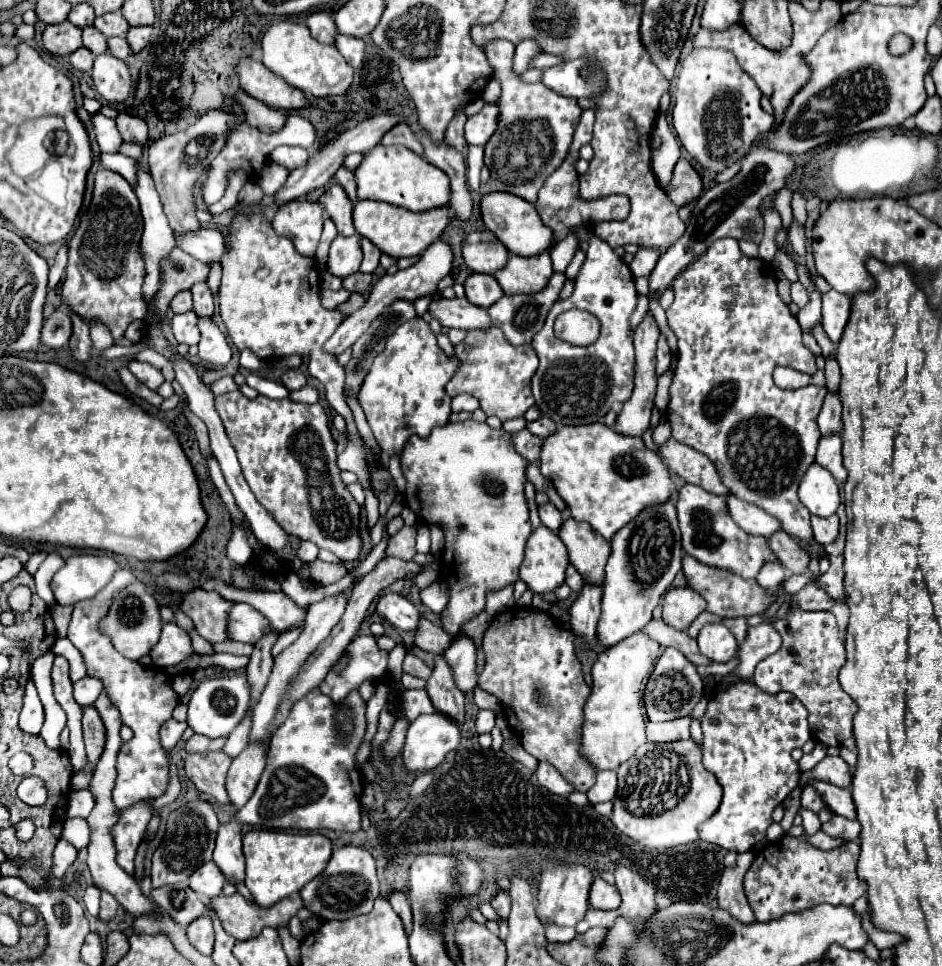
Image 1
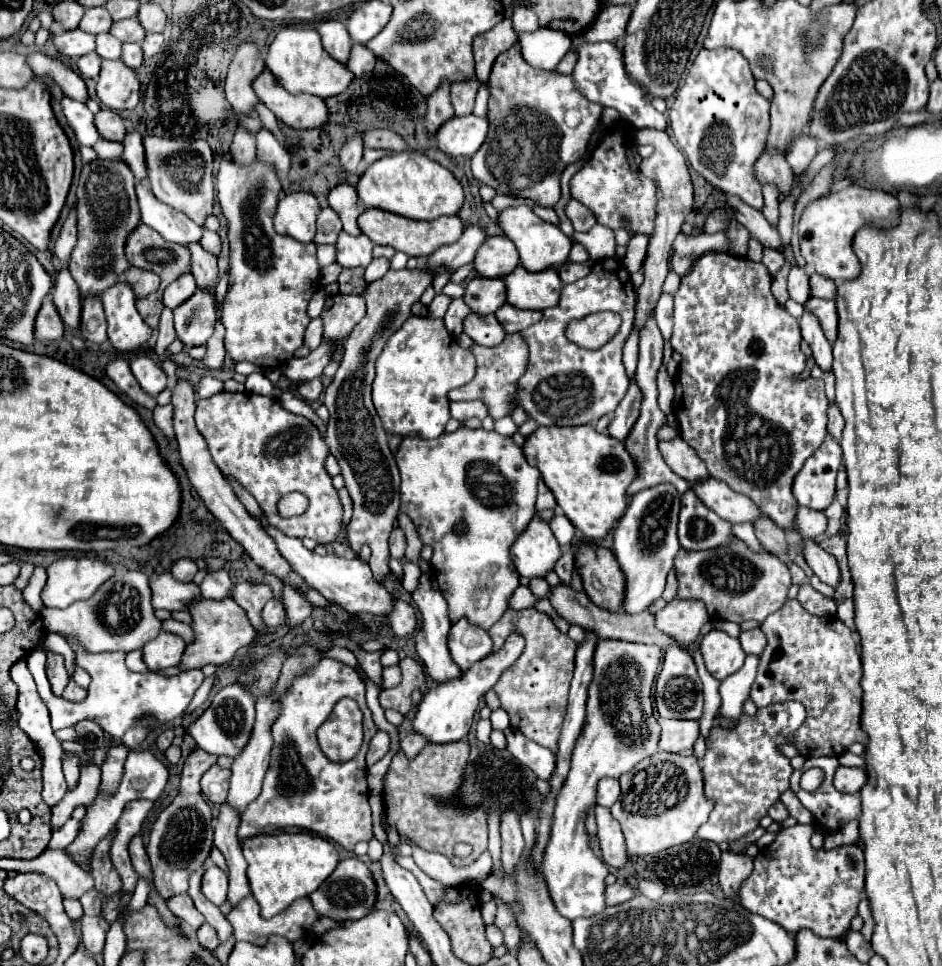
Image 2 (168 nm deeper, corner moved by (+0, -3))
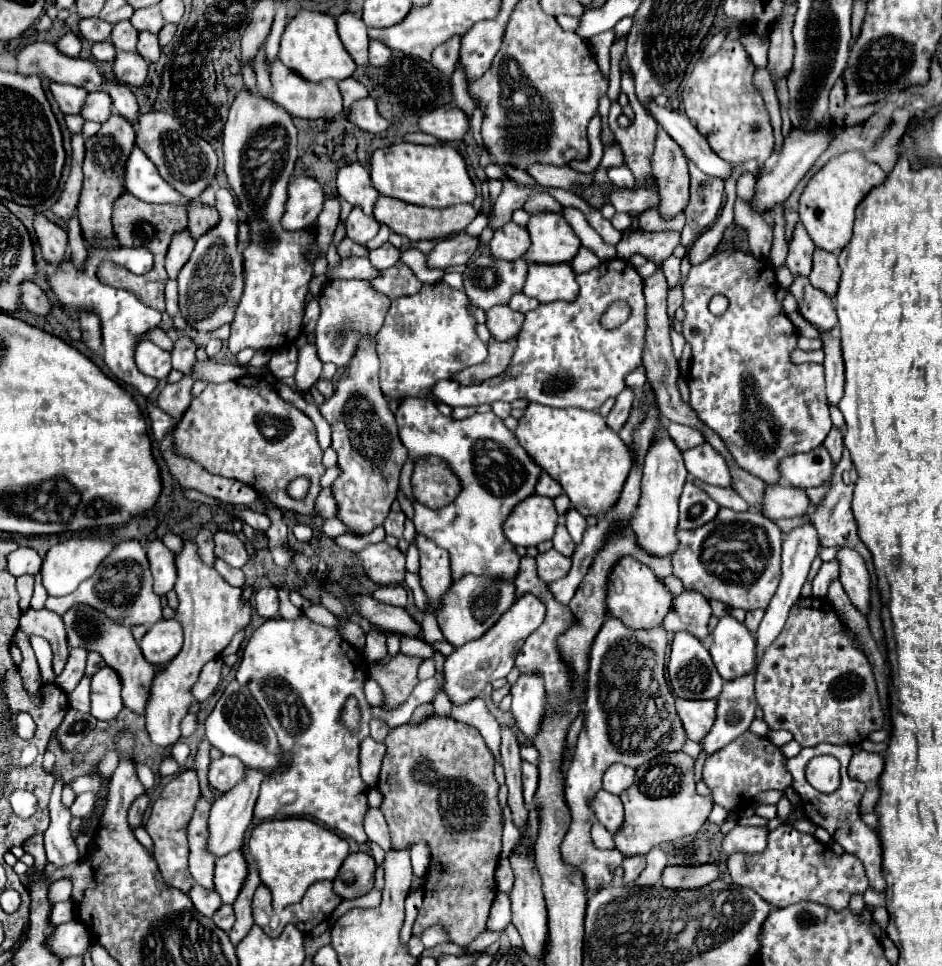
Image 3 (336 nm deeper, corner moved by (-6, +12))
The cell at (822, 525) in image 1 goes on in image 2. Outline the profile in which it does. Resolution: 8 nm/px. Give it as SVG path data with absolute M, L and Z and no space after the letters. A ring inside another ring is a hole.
M799 507L797 509L797 525L799 525L801 535L815 539L827 531L827 517L823 511Z

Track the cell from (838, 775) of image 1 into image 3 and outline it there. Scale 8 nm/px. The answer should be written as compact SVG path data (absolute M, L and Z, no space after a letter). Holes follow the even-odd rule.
M861 750L861 752L853 754L853 758L851 758L849 776L853 780L865 782L865 784L875 784L879 780L879 776L881 776L883 768L885 768L885 762L883 762L881 754Z

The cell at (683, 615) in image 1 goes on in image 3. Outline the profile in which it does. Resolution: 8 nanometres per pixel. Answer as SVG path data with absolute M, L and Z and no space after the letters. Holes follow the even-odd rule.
M683 592L683 594L675 596L673 606L663 620L663 628L669 632L691 632L695 638L705 642L709 638L709 630L707 630L709 618L711 618L711 606L709 606L707 598L701 596L699 592Z

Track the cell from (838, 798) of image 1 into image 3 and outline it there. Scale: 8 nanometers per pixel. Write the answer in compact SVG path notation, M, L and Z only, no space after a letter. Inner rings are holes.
M819 744L819 746L811 746L811 748L803 748L797 756L789 758L785 762L785 768L793 774L793 782L791 782L791 788L799 794L801 798L801 806L803 806L803 812L805 816L815 822L815 826L819 828L825 828L831 838L843 846L843 850L847 854L853 854L857 856L861 862L863 862L863 868L867 872L867 878L869 878L869 886L873 886L875 890L885 890L885 880L883 880L883 870L881 870L881 840L879 840L879 834L877 830L873 828L867 828L865 822L861 820L861 812L859 812L859 804L861 804L861 798L867 790L867 786L859 780L853 780L849 778L847 774L847 764L853 756L853 750L851 746L833 746L833 744ZM821 754L831 754L835 756L839 762L841 762L841 786L837 792L833 794L821 794L817 792L807 780L805 780L805 766L809 764L811 758L815 756L821 756Z

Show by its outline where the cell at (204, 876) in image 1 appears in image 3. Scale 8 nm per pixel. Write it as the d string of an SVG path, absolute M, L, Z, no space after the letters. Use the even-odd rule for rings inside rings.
M243 850L231 852L215 862L215 890L219 892L223 904L235 902L237 894L245 884L247 872L249 872L249 864L245 860Z

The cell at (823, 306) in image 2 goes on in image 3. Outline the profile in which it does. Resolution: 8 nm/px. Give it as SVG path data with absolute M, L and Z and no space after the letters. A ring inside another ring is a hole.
M795 276L789 292L795 296L801 316L811 322L817 330L825 332L837 326L837 314L833 308L833 300L827 298L819 288L811 286L807 276Z

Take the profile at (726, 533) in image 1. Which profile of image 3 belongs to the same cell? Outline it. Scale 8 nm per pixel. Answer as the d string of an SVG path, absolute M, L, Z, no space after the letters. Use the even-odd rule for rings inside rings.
M687 480L683 486L681 500L679 500L679 524L677 524L677 528L693 530L697 526L703 526L715 518L717 510L719 510L719 504L713 502L705 490L701 490L691 480Z

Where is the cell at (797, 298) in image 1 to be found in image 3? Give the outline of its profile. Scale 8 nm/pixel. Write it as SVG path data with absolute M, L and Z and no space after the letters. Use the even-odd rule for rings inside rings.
M797 222L797 224L795 224L795 230L793 230L793 238L789 240L787 268L789 268L793 274L809 276L813 250L815 250L813 240L807 236L807 230L803 228L803 224Z

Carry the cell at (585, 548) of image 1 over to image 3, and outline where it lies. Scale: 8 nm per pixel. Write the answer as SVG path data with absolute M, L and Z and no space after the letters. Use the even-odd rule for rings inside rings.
M625 556L615 564L611 576L609 576L609 594L607 594L607 610L611 616L619 618L629 628L657 628L661 626L663 618L671 610L673 596L663 584L661 578L655 576L651 568L637 562L631 556Z

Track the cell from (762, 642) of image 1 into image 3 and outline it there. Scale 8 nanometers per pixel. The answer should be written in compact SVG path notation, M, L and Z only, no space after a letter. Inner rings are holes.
M749 610L749 612L747 612L745 626L749 628L749 632L755 632L755 630L757 630L757 626L759 626L763 614L765 614L765 610Z

